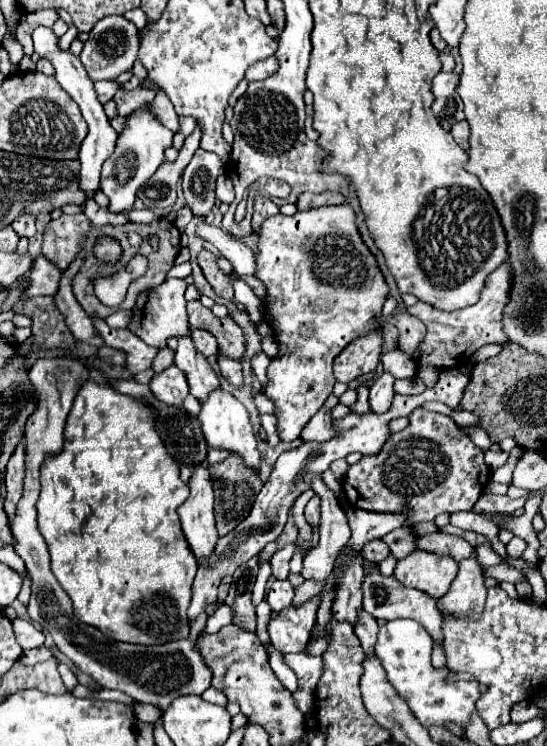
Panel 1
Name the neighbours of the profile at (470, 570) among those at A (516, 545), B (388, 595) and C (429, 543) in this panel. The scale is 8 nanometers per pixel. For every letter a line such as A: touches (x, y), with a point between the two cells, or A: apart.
A: apart
B: touches (438, 606)
C: touches (467, 557)

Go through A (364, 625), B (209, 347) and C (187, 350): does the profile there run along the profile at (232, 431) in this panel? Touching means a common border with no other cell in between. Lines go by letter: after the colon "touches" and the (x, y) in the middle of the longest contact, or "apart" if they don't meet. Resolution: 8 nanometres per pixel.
A: apart
B: apart
C: touches (210, 392)

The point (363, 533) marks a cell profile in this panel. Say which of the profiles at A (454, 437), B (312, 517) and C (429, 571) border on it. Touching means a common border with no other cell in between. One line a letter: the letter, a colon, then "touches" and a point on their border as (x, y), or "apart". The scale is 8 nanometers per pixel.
A: touches (376, 511)
B: apart
C: apart

